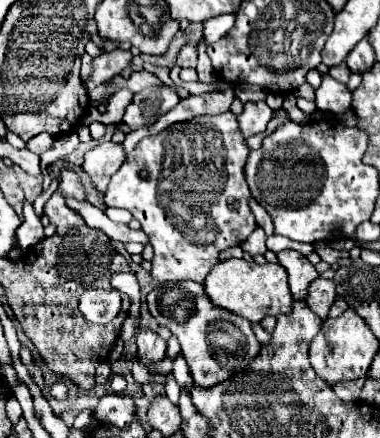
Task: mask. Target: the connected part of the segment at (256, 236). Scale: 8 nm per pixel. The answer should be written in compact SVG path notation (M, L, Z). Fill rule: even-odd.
M256 228L246 240L244 244L240 244L244 252L248 252L250 256L256 256L256 254L266 254L266 234L262 228Z

